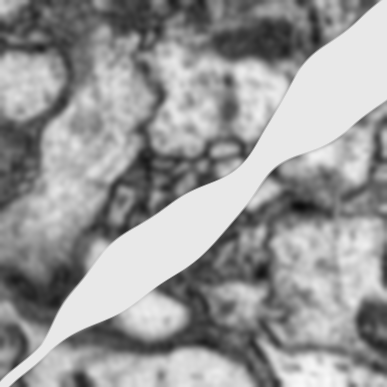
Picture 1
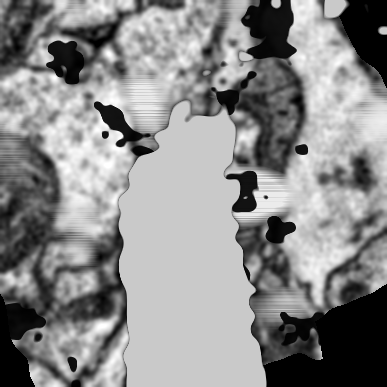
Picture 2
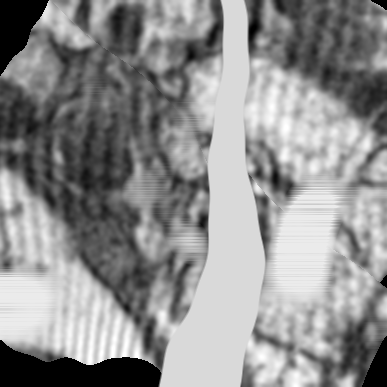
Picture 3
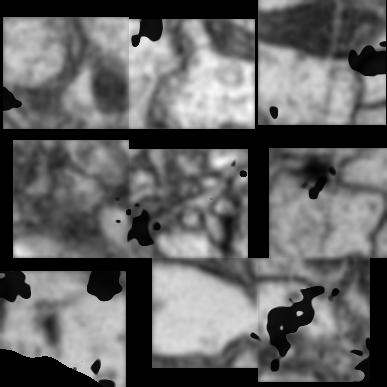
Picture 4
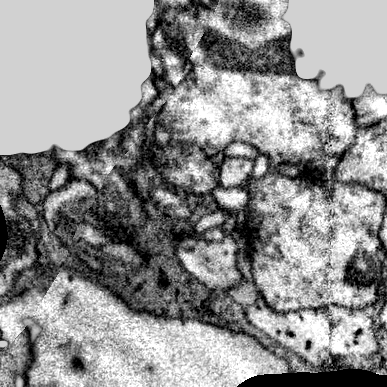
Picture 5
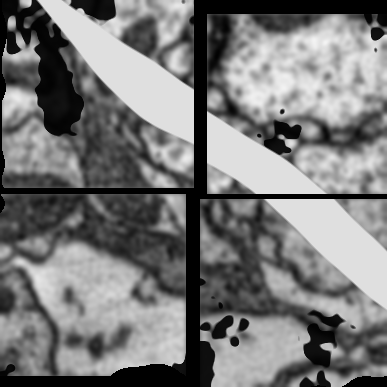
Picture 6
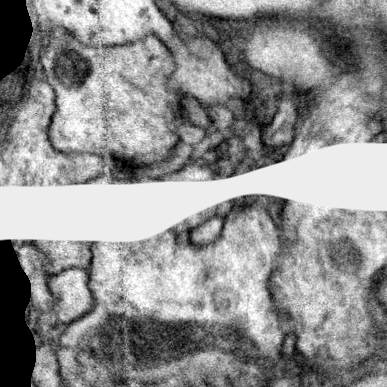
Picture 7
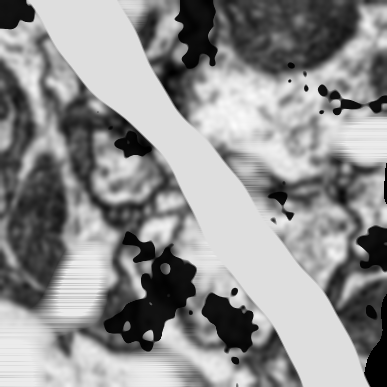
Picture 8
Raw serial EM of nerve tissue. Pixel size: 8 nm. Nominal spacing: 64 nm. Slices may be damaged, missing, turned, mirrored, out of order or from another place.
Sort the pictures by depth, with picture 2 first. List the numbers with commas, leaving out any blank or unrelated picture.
2, 8, 6, 3, 5, 4, 7, 1

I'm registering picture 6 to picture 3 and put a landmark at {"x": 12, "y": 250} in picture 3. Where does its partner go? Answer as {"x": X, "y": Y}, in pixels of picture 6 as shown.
{"x": 93, "y": 328}

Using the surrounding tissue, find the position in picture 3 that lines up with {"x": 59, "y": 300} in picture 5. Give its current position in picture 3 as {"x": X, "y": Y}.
{"x": 7, "y": 207}

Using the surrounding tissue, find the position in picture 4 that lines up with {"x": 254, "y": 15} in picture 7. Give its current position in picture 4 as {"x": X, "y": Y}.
{"x": 172, "y": 265}

